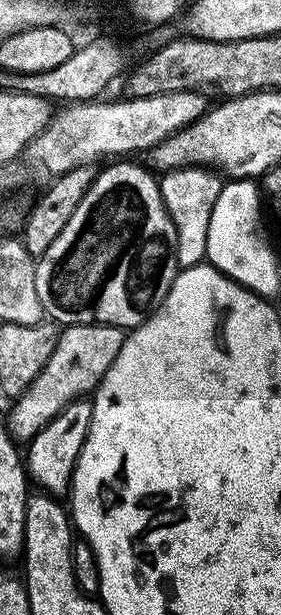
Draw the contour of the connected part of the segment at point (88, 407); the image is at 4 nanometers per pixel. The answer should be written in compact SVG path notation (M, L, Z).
M77 401L71 403L65 411L58 413L45 425L43 431L31 440L32 452L26 455L26 470L31 482L36 483L43 494L53 497L67 496L72 490L72 478L80 460L82 449L88 440L92 424L92 403Z

